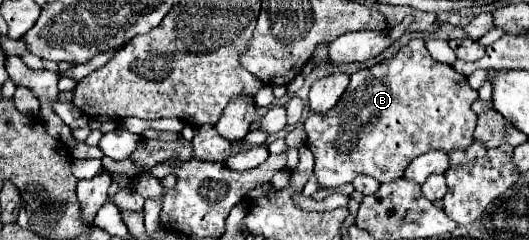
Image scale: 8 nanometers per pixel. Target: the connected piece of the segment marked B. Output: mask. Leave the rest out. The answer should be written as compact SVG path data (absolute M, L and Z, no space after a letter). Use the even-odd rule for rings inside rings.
M411 39L397 55L351 75L351 83L345 89L337 105L325 113L309 113L305 121L307 147L315 155L315 175L321 187L337 187L351 183L355 175L367 173L379 183L397 179L407 165L421 153L441 149L449 153L455 147L467 147L473 141L477 115L471 111L471 103L477 99L477 91L469 87L467 77L457 73L451 65L435 61L423 39Z

